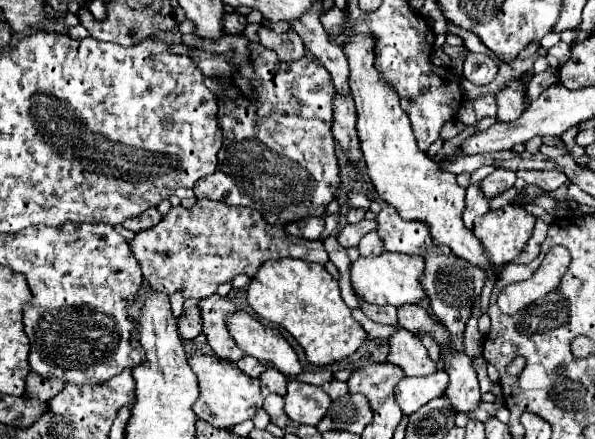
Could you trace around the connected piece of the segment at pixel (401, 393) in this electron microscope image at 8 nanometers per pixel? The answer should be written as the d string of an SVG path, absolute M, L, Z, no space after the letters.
M443 370L421 376L421 378L403 378L395 386L395 402L403 410L403 414L413 414L429 400L439 398L447 388L447 374Z

